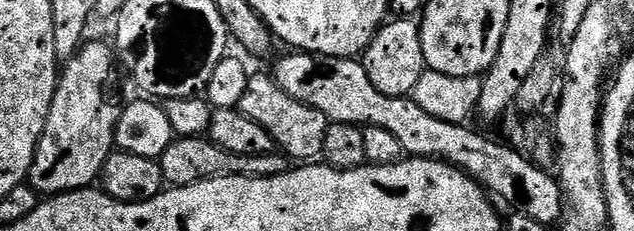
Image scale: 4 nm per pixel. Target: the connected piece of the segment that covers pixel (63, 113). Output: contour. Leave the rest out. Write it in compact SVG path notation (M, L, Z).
M84 41L58 75L47 126L35 150L35 163L29 175L30 185L40 195L54 196L69 190L88 189L94 183L91 181L102 175L103 165L113 153L121 110L111 99L117 54L108 46L103 42Z

